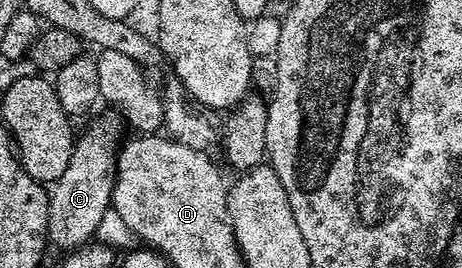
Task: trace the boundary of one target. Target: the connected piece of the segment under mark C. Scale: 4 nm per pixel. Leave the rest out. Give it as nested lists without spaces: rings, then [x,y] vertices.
[[[108,111],[84,134],[75,138],[70,163],[66,171],[48,189],[47,244],[56,249],[71,251],[89,244],[97,236],[106,211],[112,208],[112,192],[116,182],[116,154],[122,144],[120,132],[125,122],[115,112]]]

